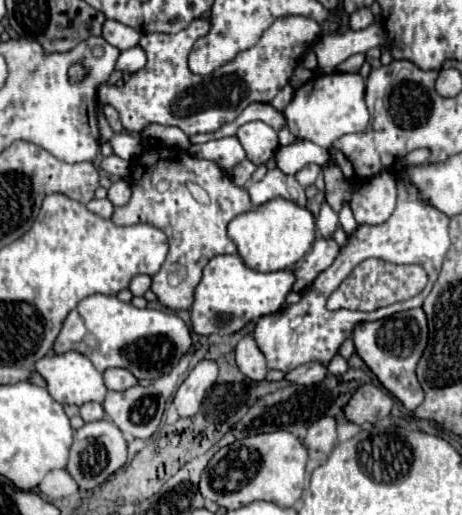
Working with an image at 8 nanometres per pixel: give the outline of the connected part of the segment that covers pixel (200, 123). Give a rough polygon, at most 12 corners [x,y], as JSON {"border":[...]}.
{"border":[[275,20],[209,76],[187,56],[209,22],[141,34],[147,66],[101,84],[123,130],[217,132],[289,84],[321,26]]}

